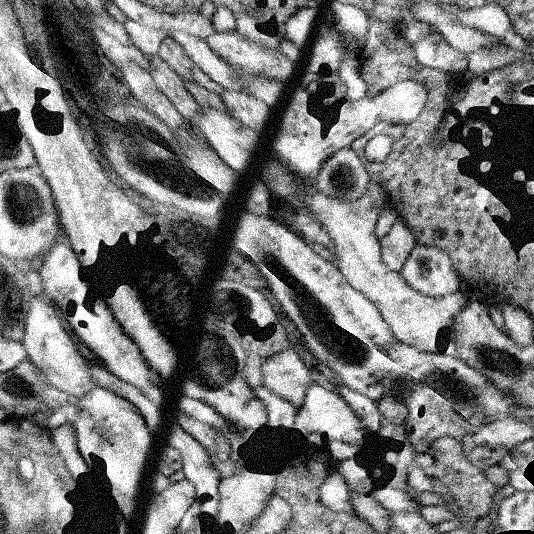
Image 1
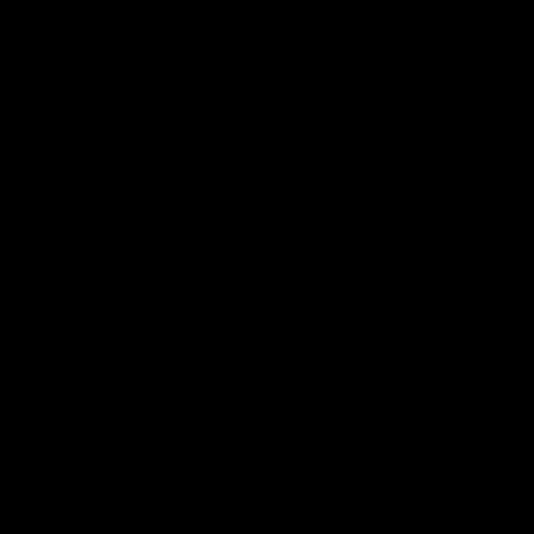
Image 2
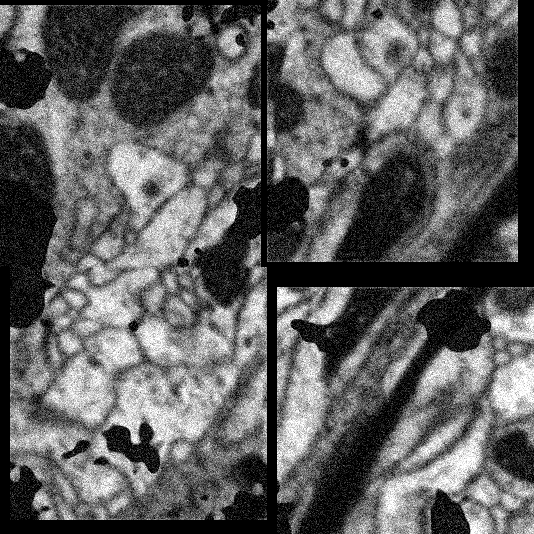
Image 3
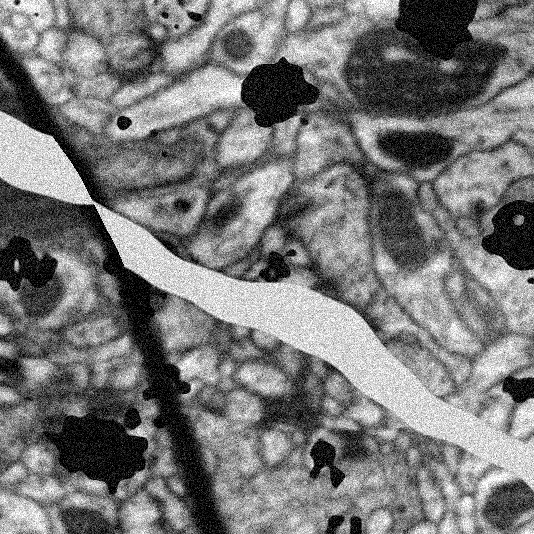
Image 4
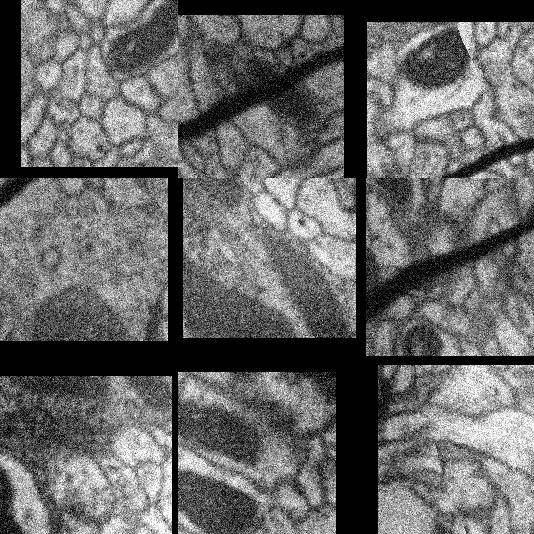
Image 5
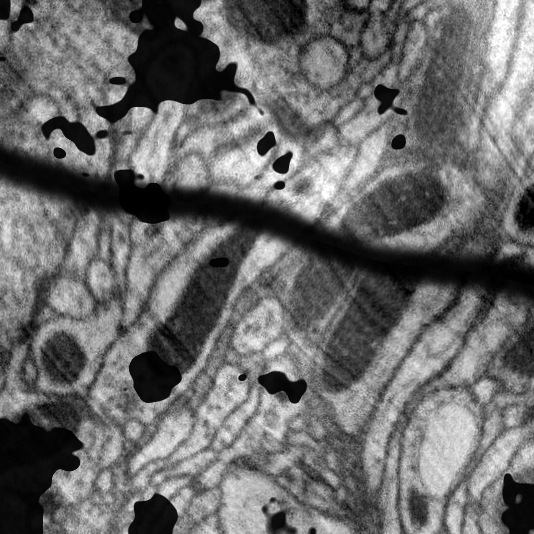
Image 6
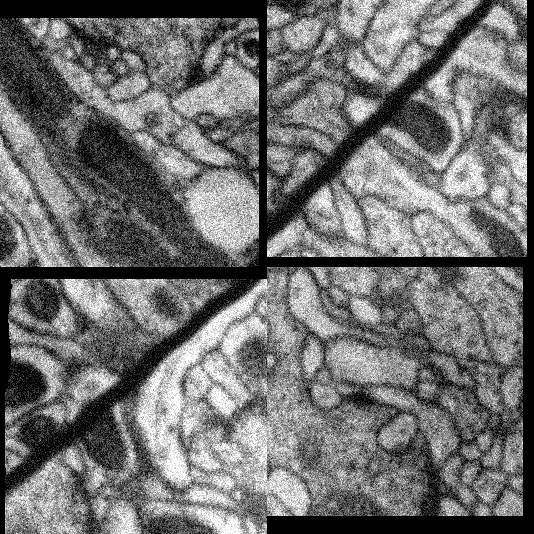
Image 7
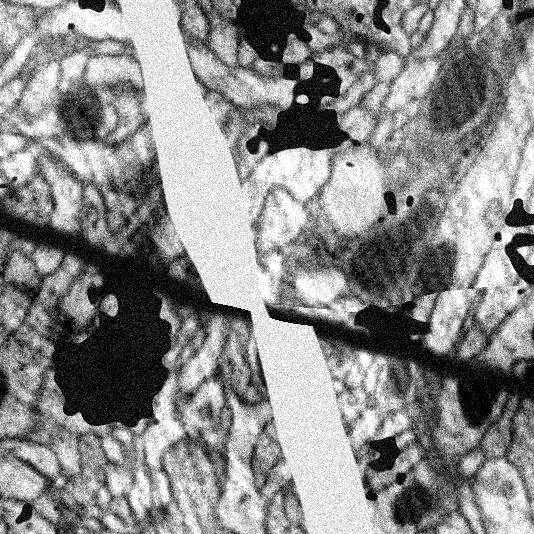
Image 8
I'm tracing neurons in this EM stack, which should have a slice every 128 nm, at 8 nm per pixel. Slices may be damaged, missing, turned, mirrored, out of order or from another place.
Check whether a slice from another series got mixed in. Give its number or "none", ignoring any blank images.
none

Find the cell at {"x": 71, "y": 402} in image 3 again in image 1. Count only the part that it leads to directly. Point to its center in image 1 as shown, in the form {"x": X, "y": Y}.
{"x": 419, "y": 322}

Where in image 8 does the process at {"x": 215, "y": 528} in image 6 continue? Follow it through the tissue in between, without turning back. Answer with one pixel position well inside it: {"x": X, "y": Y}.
{"x": 240, "y": 507}

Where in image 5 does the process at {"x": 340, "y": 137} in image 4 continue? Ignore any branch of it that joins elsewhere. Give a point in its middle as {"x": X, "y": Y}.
{"x": 530, "y": 504}

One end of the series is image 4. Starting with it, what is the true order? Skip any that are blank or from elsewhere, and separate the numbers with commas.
4, 5, 7, 8, 1, 6, 3

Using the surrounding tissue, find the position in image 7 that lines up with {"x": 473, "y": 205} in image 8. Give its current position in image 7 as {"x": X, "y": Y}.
{"x": 93, "y": 244}

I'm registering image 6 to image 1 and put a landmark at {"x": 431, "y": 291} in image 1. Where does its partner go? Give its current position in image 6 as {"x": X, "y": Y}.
{"x": 64, "y": 310}

